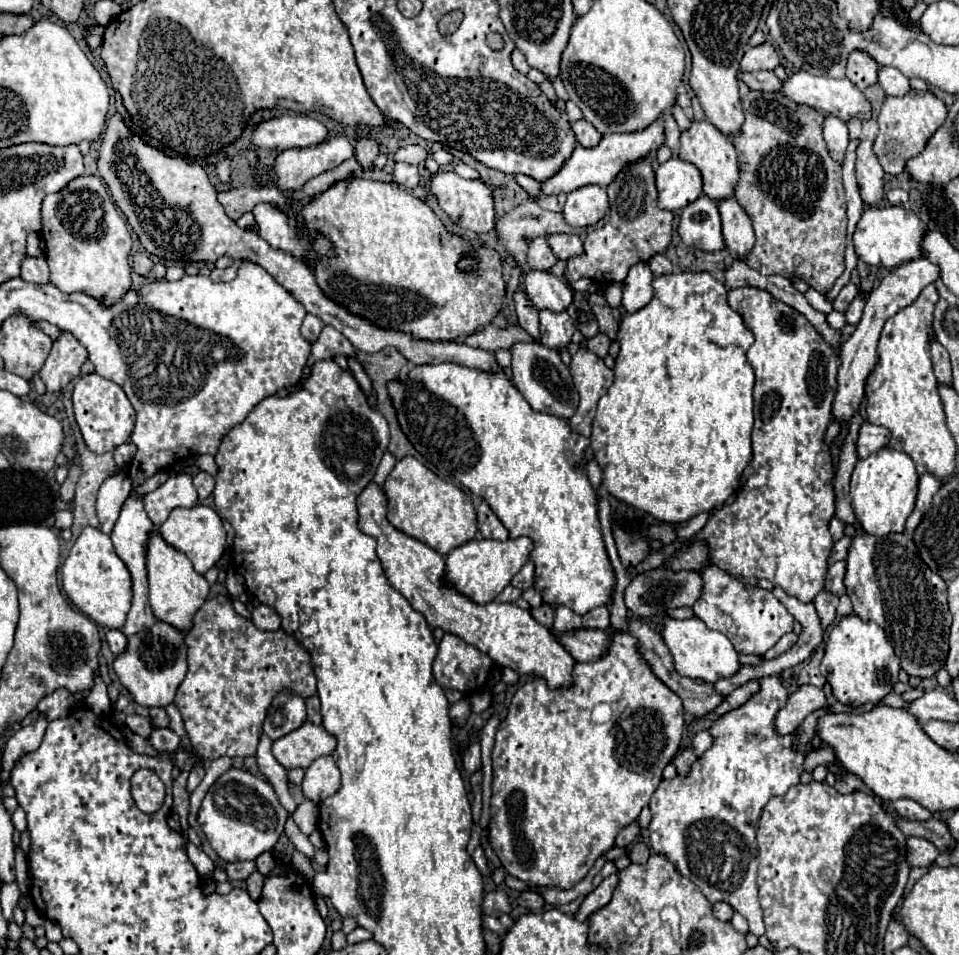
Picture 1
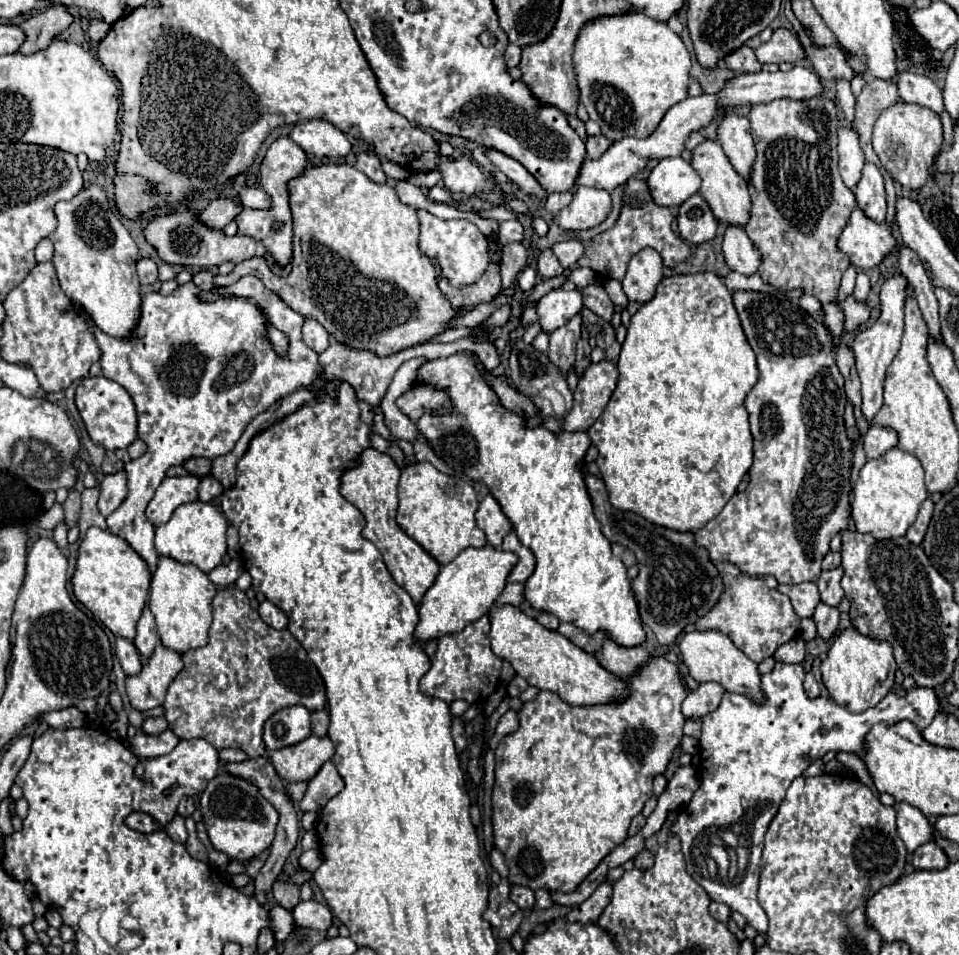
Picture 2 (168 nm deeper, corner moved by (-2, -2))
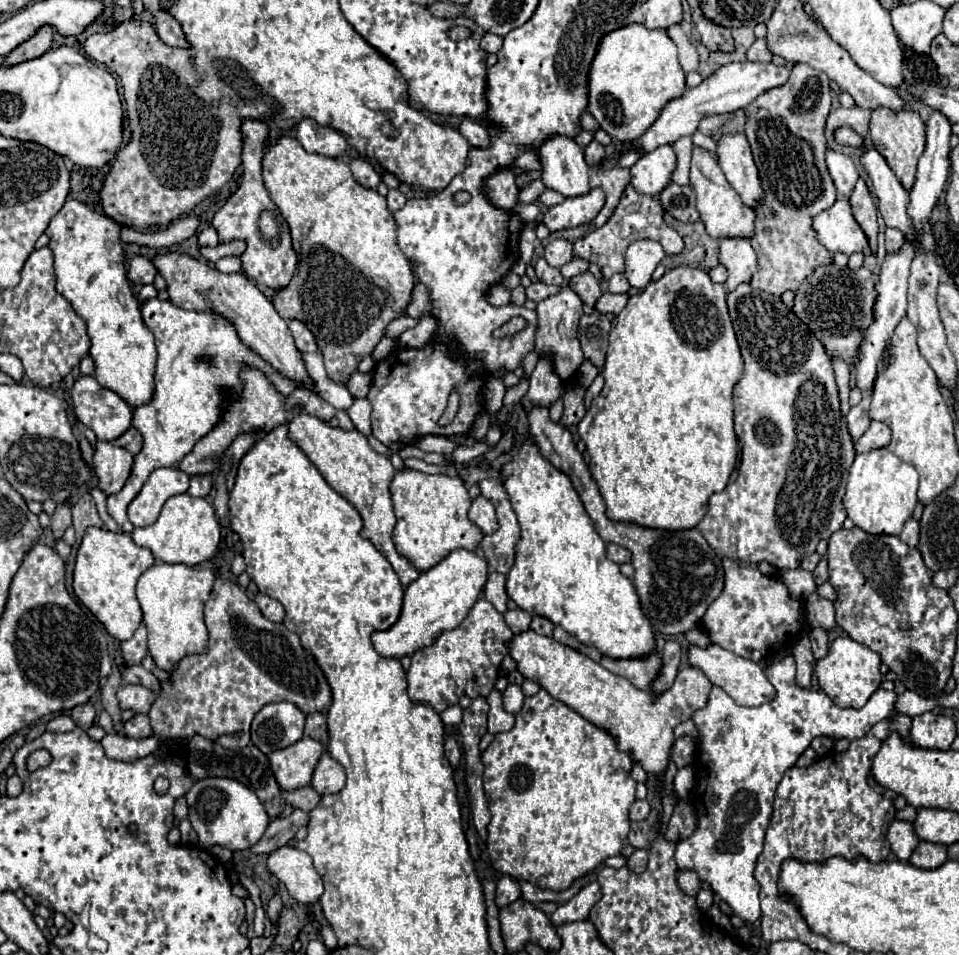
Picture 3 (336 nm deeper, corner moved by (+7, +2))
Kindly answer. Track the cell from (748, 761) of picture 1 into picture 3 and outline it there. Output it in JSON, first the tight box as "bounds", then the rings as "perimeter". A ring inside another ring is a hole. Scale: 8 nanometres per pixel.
{"bounds":[675,656,895,922],"perimeter":[[[787,656],[781,662],[775,662],[769,666],[767,676],[771,684],[777,688],[775,700],[769,704],[757,706],[757,708],[745,708],[733,702],[733,698],[721,690],[719,686],[713,686],[709,694],[709,702],[703,710],[697,710],[693,714],[693,722],[701,734],[699,742],[699,764],[701,764],[701,780],[699,780],[699,804],[697,804],[697,830],[691,838],[677,842],[675,860],[681,870],[695,868],[701,882],[709,882],[711,890],[725,900],[733,914],[743,918],[745,922],[755,922],[761,916],[759,910],[759,882],[753,876],[755,864],[759,854],[763,852],[763,840],[765,830],[773,812],[773,798],[775,788],[781,782],[783,774],[795,766],[797,758],[809,748],[811,740],[815,736],[831,736],[831,738],[863,738],[873,724],[881,722],[883,718],[889,718],[895,714],[895,692],[887,692],[879,688],[869,702],[863,708],[841,708],[837,706],[823,690],[805,690],[795,684],[795,658]]]}

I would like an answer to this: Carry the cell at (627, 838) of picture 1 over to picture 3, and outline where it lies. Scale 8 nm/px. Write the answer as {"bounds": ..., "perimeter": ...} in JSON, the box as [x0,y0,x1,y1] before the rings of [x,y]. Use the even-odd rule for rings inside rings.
{"bounds":[629,800,649,820],"perimeter":[[[635,800],[631,810],[629,810],[629,818],[631,820],[645,820],[649,816],[649,802],[647,800]]]}

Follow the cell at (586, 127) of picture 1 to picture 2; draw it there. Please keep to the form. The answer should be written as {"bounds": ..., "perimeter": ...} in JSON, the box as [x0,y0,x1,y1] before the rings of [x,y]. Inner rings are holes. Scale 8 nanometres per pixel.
{"bounds":[586,134,610,160],"perimeter":[[[602,134],[600,136],[588,136],[586,138],[586,156],[590,160],[596,160],[598,156],[602,156],[602,152],[606,152],[608,146],[610,146],[610,140],[604,138]]]}

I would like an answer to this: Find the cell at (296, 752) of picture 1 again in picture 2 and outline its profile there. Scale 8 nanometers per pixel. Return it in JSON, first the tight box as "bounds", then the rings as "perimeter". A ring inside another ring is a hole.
{"bounds":[270,736,334,782],"perimeter":[[[308,736],[298,744],[274,750],[270,760],[278,776],[286,782],[308,782],[320,770],[320,766],[334,756],[334,744],[328,736]]]}

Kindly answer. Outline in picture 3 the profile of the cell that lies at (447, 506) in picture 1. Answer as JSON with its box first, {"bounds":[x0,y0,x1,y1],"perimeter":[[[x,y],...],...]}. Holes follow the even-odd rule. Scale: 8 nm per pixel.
{"bounds":[391,470,483,572],"perimeter":[[[401,470],[391,482],[391,496],[397,516],[397,526],[393,540],[397,552],[407,558],[419,572],[425,572],[439,564],[449,552],[457,548],[477,550],[483,540],[481,528],[477,528],[469,518],[471,498],[461,478],[451,478],[445,474],[423,474],[417,470]]]}

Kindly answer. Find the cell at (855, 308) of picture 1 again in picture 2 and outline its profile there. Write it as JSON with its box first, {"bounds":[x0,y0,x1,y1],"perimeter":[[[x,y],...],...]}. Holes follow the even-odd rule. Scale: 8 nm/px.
{"bounds":[854,272,870,302],"perimeter":[[[860,272],[858,280],[856,280],[856,288],[854,288],[854,298],[858,302],[864,302],[868,298],[868,292],[870,292],[870,280],[864,272]]]}

